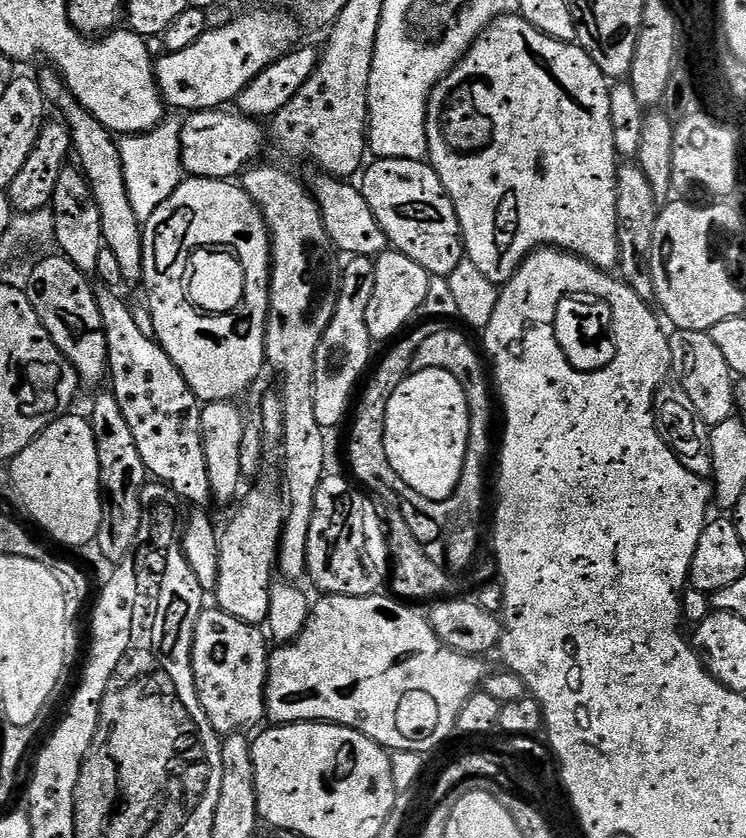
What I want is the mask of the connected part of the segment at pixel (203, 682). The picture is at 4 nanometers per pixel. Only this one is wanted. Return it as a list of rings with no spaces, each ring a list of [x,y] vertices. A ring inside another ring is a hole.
[[[218,606],[201,611],[194,638],[192,639],[192,669],[196,679],[196,694],[200,698],[200,711],[204,713],[207,727],[213,728],[221,737],[243,733],[266,716],[266,636],[259,627],[226,614]]]

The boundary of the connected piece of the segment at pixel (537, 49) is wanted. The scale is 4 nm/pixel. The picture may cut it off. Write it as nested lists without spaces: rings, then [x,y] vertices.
[[[513,14],[511,16],[499,16],[497,20],[493,20],[488,25],[487,30],[475,40],[469,48],[466,55],[460,60],[459,64],[440,79],[440,83],[432,90],[432,95],[428,97],[428,154],[427,159],[430,161],[433,168],[440,173],[442,182],[446,186],[449,196],[456,203],[456,213],[460,215],[461,225],[466,226],[465,243],[467,251],[470,253],[471,263],[475,264],[481,272],[486,274],[486,278],[492,281],[497,286],[503,286],[515,276],[520,265],[532,255],[533,252],[547,246],[555,248],[562,252],[571,252],[572,255],[580,257],[581,260],[587,260],[592,265],[593,269],[600,268],[615,269],[620,262],[620,247],[618,246],[618,194],[616,193],[616,173],[618,171],[618,155],[615,148],[614,126],[611,125],[610,112],[610,81],[603,68],[591,56],[585,48],[581,48],[579,43],[569,42],[567,40],[555,40],[554,37],[548,36],[535,28],[530,21],[524,19],[523,15]]]

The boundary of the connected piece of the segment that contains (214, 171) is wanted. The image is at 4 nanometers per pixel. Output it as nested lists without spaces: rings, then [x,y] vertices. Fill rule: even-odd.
[[[193,111],[189,120],[183,121],[182,159],[189,177],[231,181],[259,161],[256,159],[264,148],[265,129],[263,132],[261,125],[249,116],[228,111]]]

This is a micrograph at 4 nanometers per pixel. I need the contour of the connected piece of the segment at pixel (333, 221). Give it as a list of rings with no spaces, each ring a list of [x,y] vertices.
[[[320,174],[310,191],[320,207],[320,213],[324,219],[324,225],[328,231],[328,237],[337,249],[349,252],[352,258],[377,258],[383,257],[384,251],[389,251],[390,245],[382,226],[378,226],[378,218],[370,210],[364,193],[355,183],[344,178],[337,178],[331,174]]]

